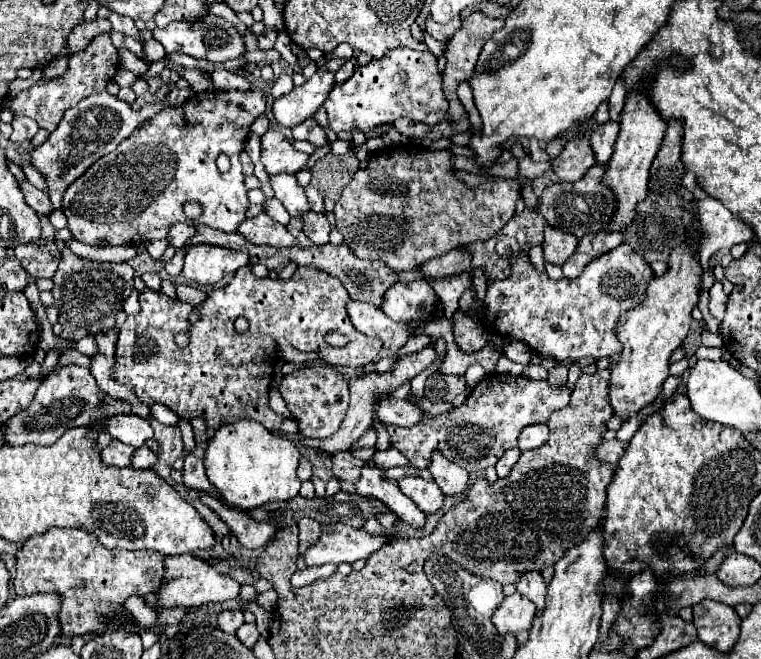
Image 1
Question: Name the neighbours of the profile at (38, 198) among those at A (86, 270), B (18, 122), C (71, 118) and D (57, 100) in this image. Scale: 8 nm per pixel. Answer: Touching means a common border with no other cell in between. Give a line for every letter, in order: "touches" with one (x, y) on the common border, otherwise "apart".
A: apart
B: apart
C: touches (50, 201)
D: apart

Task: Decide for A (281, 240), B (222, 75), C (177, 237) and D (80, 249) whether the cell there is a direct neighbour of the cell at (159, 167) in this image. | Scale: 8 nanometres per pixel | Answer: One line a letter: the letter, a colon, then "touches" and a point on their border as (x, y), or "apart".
A: touches (240, 223)
B: touches (233, 89)
C: touches (179, 222)
D: touches (102, 244)

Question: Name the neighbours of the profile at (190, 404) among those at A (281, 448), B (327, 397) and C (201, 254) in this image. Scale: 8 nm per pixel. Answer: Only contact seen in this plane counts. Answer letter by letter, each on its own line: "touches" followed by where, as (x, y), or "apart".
A: touches (258, 423)
B: touches (298, 423)
C: touches (241, 267)

